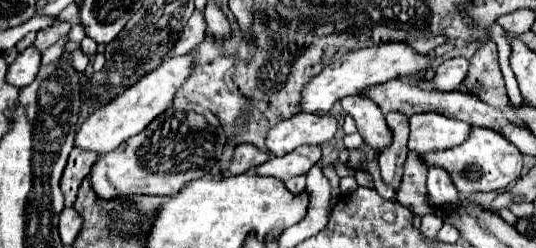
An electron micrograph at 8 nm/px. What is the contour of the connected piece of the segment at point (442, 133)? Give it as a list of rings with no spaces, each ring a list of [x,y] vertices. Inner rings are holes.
[[[422,112],[412,116],[408,148],[420,154],[456,148],[468,136],[472,126],[468,122],[442,116],[438,112]]]

